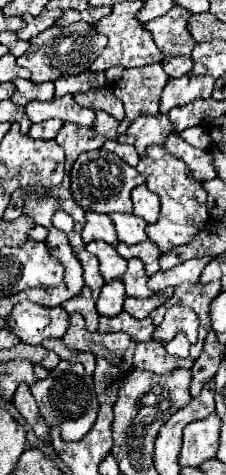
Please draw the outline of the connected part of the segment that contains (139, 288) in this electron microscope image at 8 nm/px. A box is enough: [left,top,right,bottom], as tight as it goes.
[122,258,152,298]

